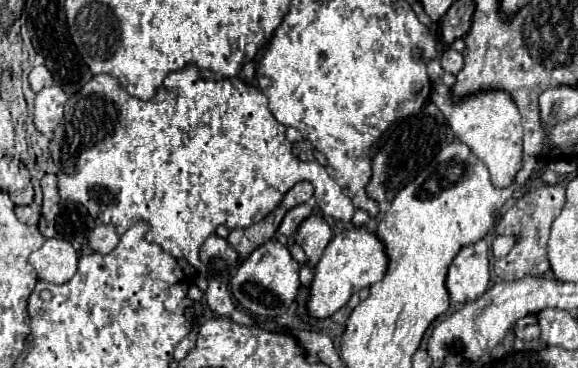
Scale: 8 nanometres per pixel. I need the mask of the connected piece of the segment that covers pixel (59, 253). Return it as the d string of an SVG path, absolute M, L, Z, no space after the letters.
M46 239L44 245L30 255L30 265L36 269L38 279L44 279L44 281L50 281L50 283L66 283L76 273L78 253L66 239Z

